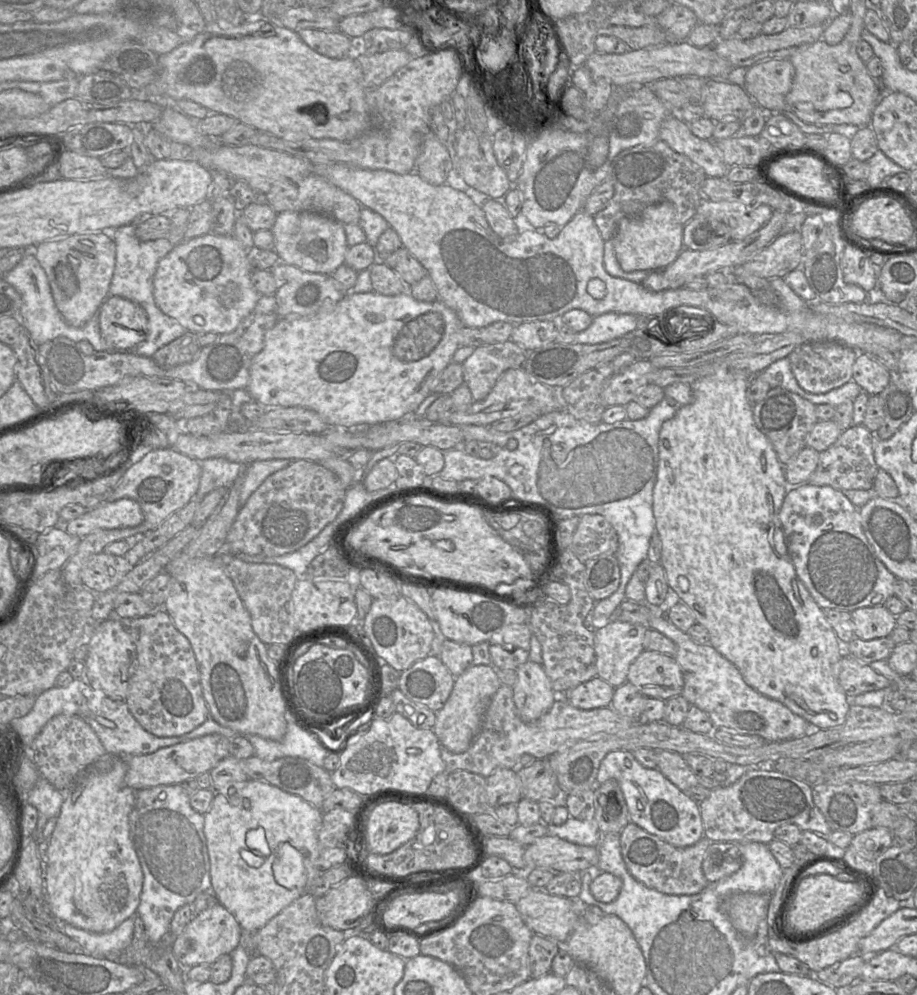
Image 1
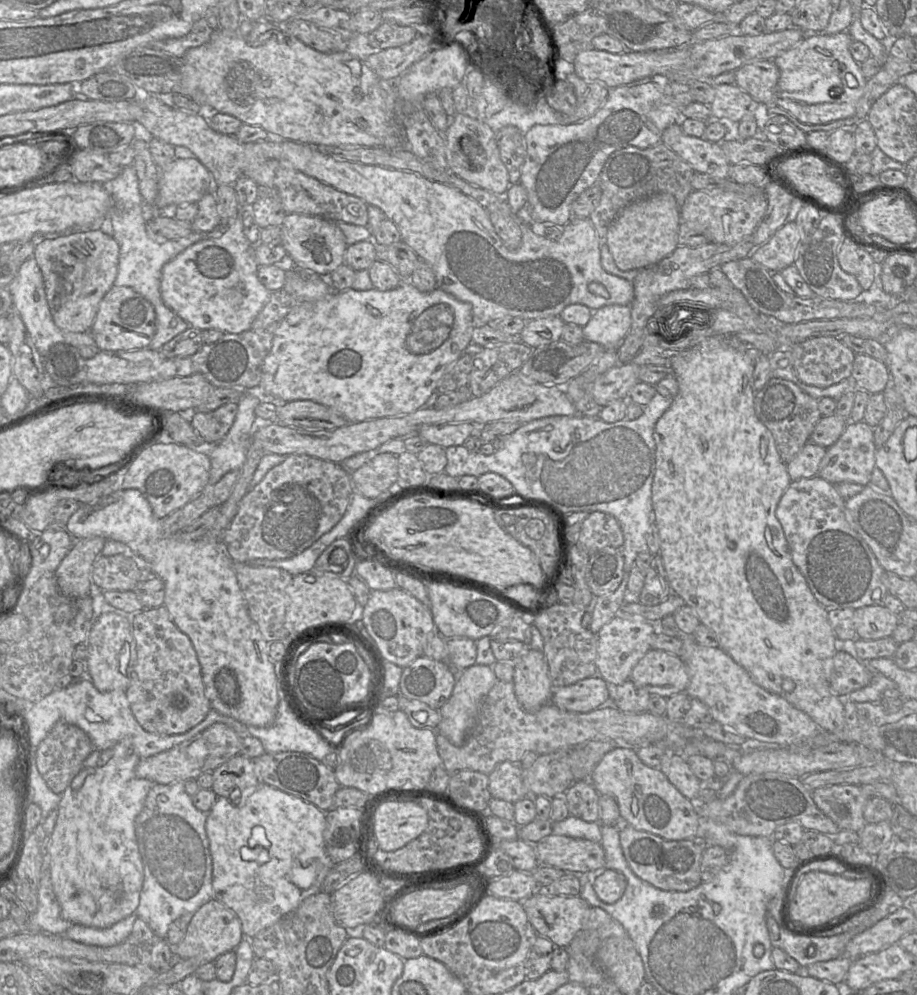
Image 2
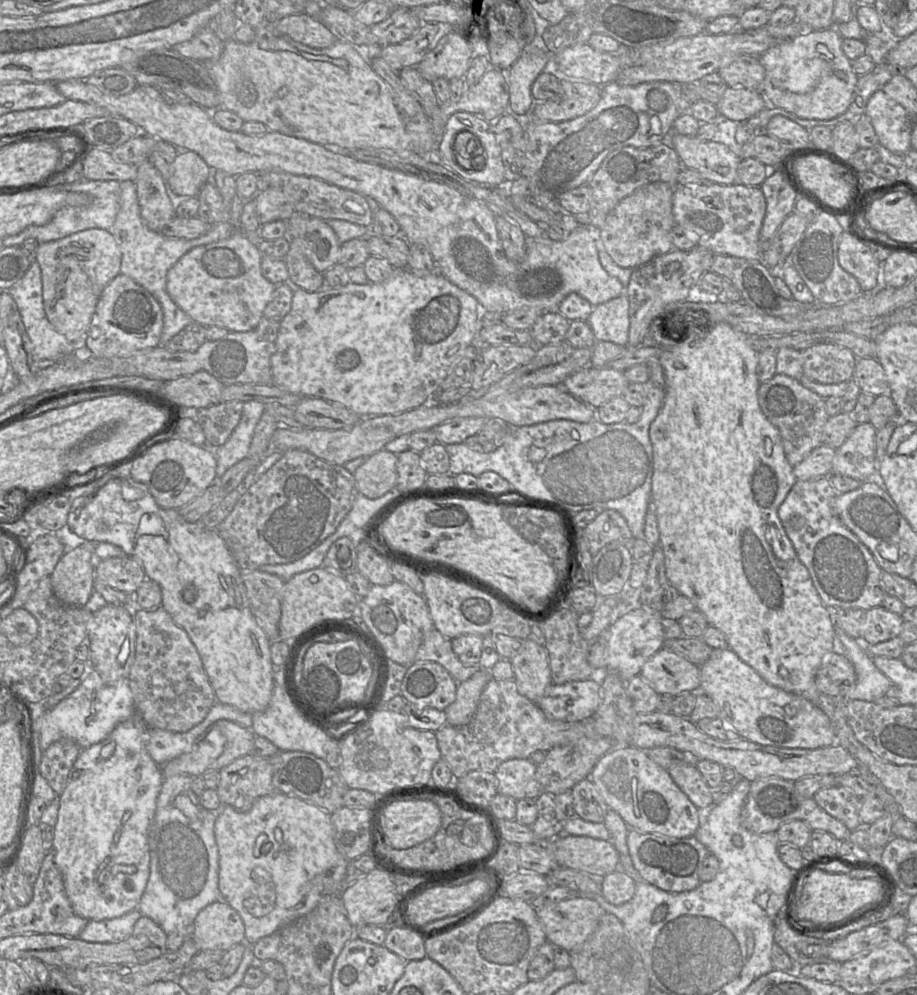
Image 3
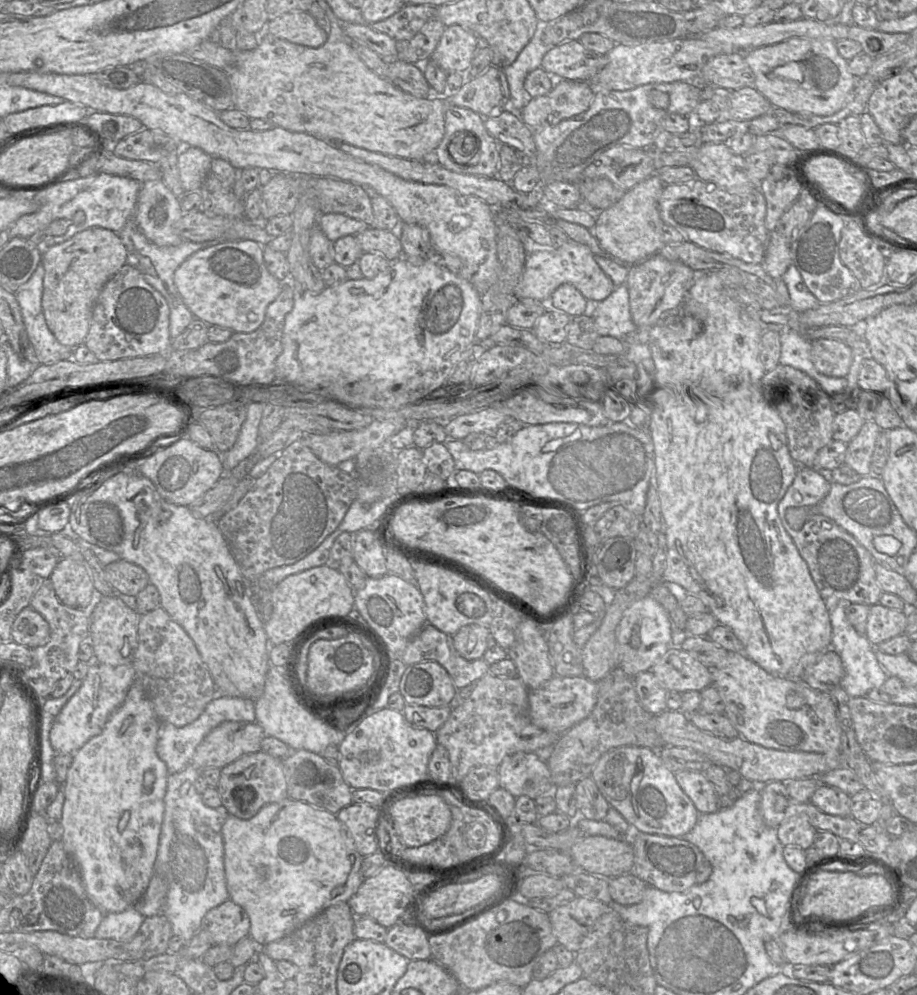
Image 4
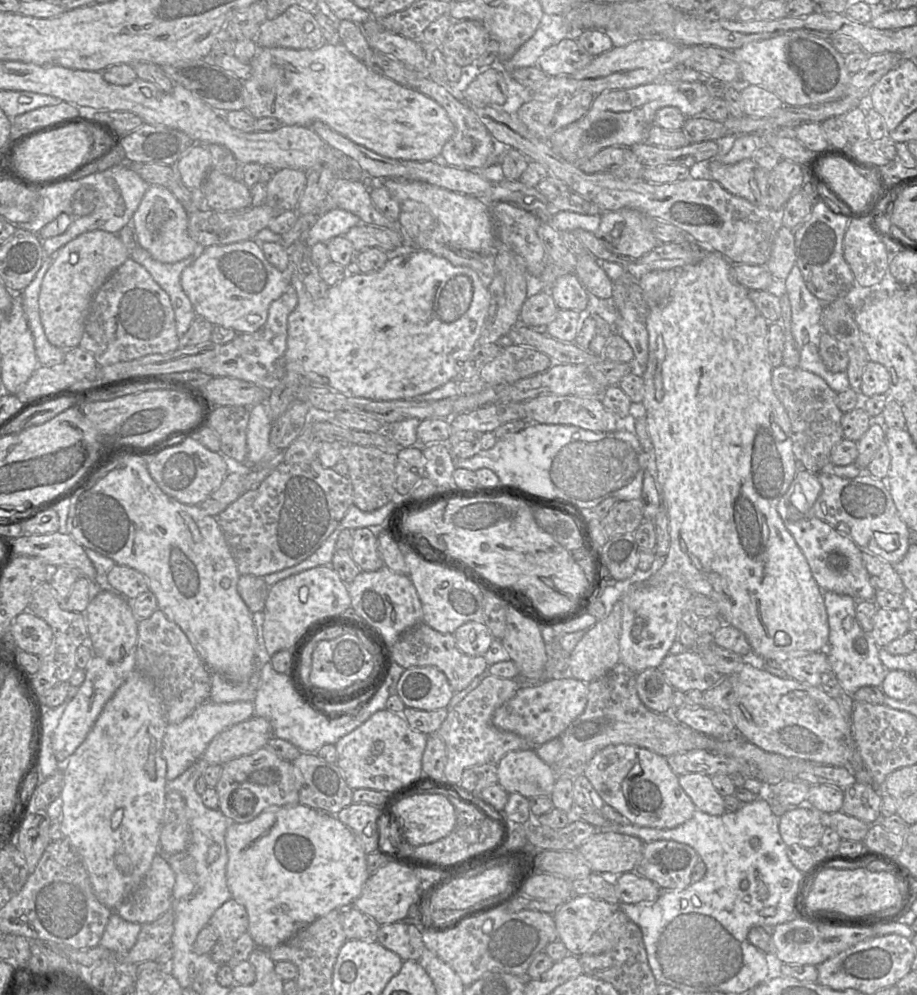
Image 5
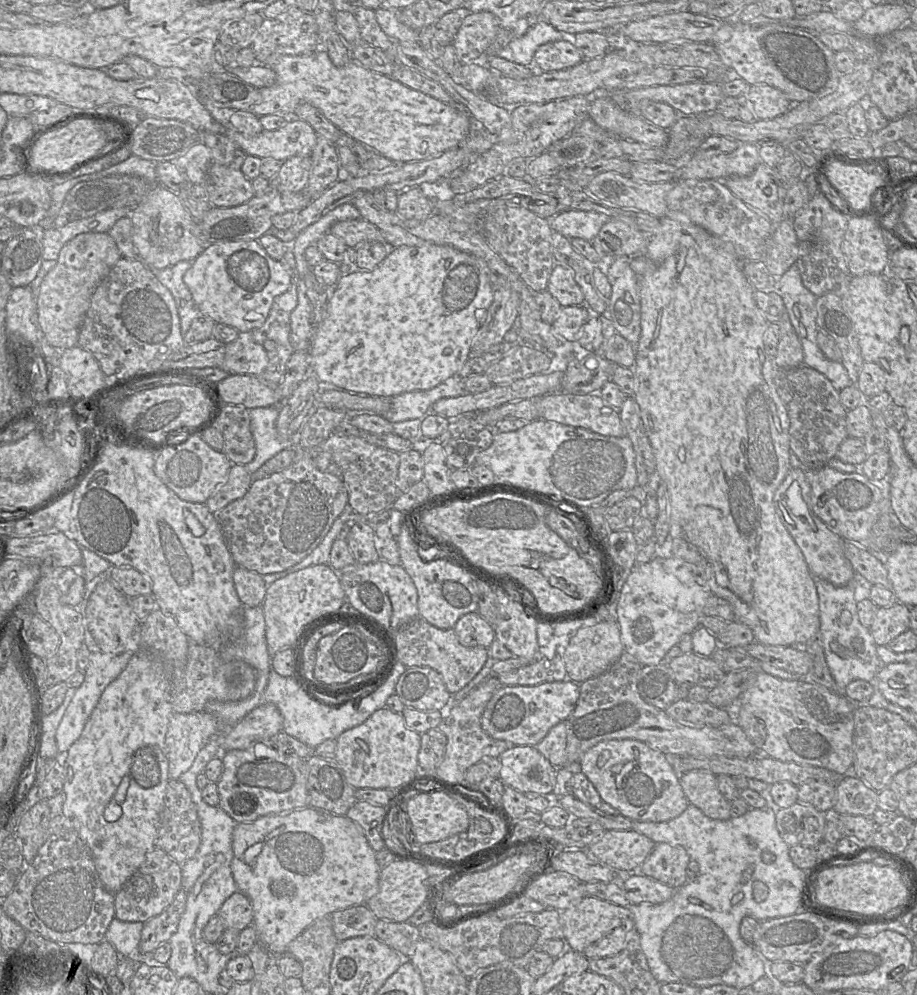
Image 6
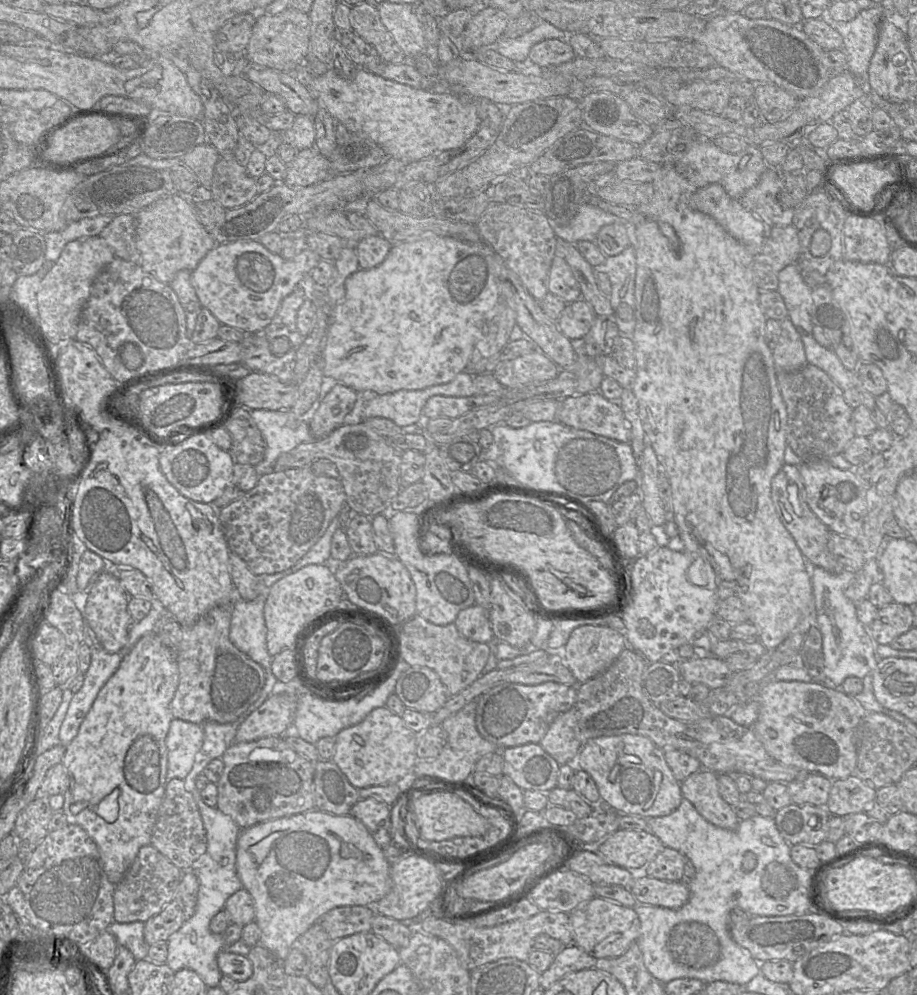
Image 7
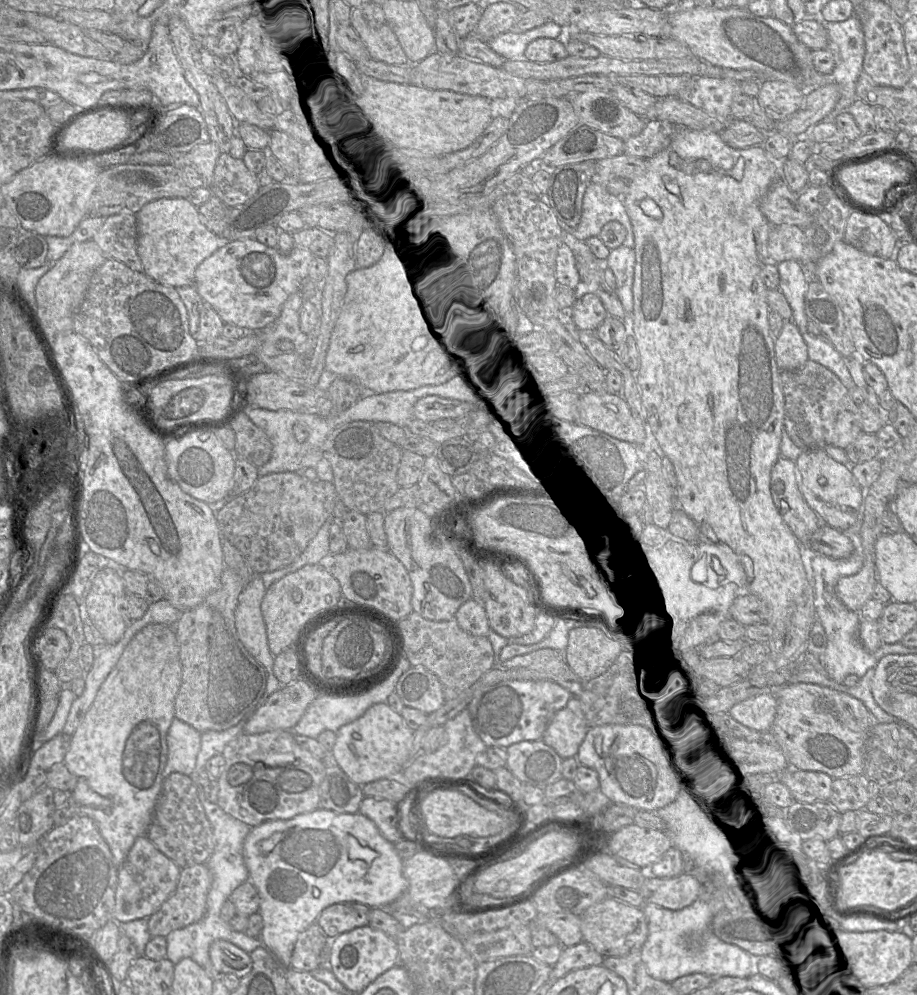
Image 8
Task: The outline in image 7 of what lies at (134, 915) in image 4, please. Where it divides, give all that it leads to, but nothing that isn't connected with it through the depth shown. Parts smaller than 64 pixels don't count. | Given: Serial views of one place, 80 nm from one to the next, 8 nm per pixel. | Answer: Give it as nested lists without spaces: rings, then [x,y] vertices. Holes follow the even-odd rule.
[[[140,921],[130,923],[112,922],[105,931],[111,933],[119,946],[127,948],[135,960],[147,959],[148,947],[144,940],[144,923]]]

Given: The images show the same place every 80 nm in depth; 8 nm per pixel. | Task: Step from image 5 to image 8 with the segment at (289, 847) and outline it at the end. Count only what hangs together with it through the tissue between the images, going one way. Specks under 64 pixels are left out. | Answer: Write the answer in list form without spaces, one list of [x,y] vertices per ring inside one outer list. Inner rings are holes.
[[[317,808],[308,813],[298,814],[288,820],[272,820],[252,827],[243,843],[244,862],[249,872],[249,880],[257,889],[260,897],[260,913],[263,919],[263,928],[258,938],[263,945],[272,953],[285,970],[290,969],[290,960],[298,936],[310,925],[314,924],[320,913],[327,907],[337,903],[360,903],[370,908],[386,908],[396,901],[407,889],[407,881],[403,875],[404,860],[399,857],[393,843],[386,840],[376,824],[361,814],[357,813],[336,813],[331,810]]]

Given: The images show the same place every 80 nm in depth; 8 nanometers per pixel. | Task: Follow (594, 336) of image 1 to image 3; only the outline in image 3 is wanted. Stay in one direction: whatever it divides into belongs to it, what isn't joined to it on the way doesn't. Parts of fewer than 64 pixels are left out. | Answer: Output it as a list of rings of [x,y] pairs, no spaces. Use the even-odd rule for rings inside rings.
[[[626,294],[599,304],[587,320],[596,341],[627,346],[630,330],[629,300]]]

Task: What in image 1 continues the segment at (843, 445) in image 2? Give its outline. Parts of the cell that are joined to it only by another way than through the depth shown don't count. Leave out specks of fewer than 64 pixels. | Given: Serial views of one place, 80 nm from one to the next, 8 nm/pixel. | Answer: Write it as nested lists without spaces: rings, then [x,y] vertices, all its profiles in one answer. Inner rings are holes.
[[[862,424],[852,425],[842,431],[829,448],[819,453],[817,467],[811,474],[808,483],[816,486],[831,486],[839,491],[872,491],[875,475],[879,469],[874,460],[875,438],[875,434]]]

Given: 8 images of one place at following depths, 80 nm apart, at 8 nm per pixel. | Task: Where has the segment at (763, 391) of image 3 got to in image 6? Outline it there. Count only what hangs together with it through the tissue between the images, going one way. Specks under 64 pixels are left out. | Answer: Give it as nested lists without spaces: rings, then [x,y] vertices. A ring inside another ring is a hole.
[[[801,365],[792,369],[776,368],[774,385],[790,420],[790,450],[801,461],[804,469],[827,465],[841,443],[848,437],[846,430],[847,409],[840,401],[840,391],[819,371]]]

